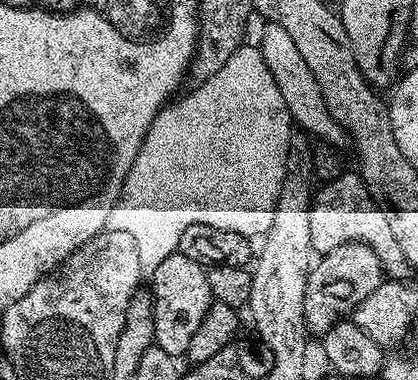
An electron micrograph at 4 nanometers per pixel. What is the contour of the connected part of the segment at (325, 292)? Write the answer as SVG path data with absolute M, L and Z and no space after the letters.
M348 242L320 255L306 282L306 298L303 304L305 329L310 335L324 336L342 316L352 315L353 309L383 280L379 256L366 242Z

